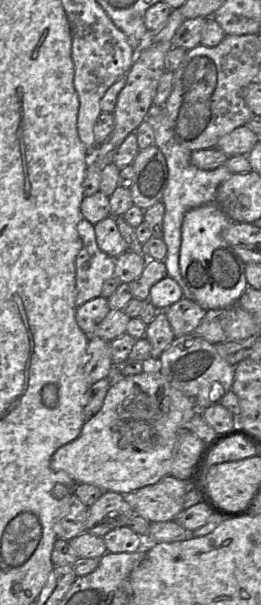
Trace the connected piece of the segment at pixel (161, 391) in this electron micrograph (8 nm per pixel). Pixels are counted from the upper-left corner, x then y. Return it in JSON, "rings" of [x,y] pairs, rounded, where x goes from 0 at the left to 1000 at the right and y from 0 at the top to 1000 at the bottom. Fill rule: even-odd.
{"rings":[[[579,600],[579,605],[533,618],[433,625],[383,678],[326,696],[287,727],[218,742],[195,755],[192,772],[203,779],[257,782],[291,800],[352,800],[398,813],[483,818],[594,800],[648,785],[682,714],[713,706],[755,683],[766,679],[751,664],[667,641],[609,615],[598,600]]]}

